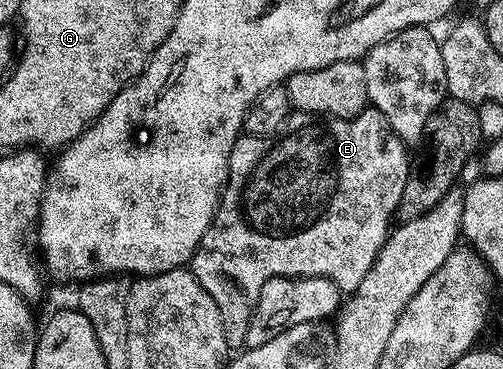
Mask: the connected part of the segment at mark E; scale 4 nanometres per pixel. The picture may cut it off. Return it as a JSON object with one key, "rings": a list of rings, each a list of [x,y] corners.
{"rings":[[[366,108],[359,116],[354,118],[327,118],[320,114],[290,113],[285,119],[284,126],[272,136],[260,138],[254,134],[245,134],[238,137],[233,151],[229,157],[229,177],[225,179],[225,185],[221,191],[221,204],[218,206],[207,232],[203,232],[203,240],[197,245],[197,251],[193,254],[191,269],[193,275],[199,280],[199,284],[209,293],[211,300],[219,308],[219,316],[223,320],[223,336],[231,348],[245,346],[247,336],[247,324],[251,320],[253,310],[257,307],[259,292],[263,284],[272,278],[329,278],[342,292],[352,292],[363,284],[363,278],[367,272],[371,272],[371,266],[375,264],[381,249],[388,241],[391,227],[395,222],[395,215],[399,208],[399,200],[403,196],[403,188],[407,188],[409,171],[409,154],[406,143],[395,136],[391,124],[387,124],[387,116],[383,112],[372,108]]]}

